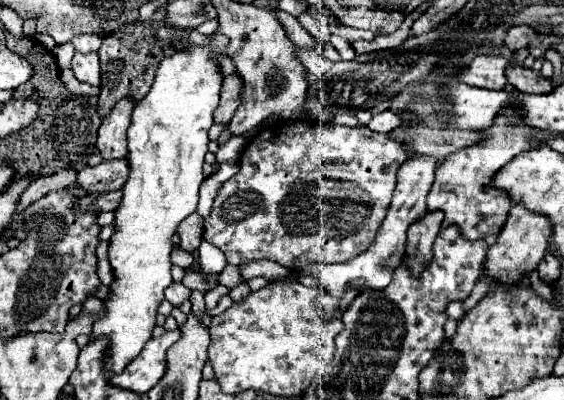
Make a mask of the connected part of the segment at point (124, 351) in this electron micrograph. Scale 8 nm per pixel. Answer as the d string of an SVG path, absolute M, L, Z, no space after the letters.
M222 34L210 36L210 46L200 48L192 46L188 52L176 52L162 60L158 66L154 84L150 92L140 100L132 112L132 124L128 126L128 178L122 186L122 200L120 206L114 210L114 234L108 240L108 262L114 272L114 282L110 284L110 296L104 300L104 316L100 320L94 320L90 340L94 338L108 338L106 354L108 358L102 360L102 370L106 374L106 380L110 380L114 374L120 374L126 364L138 356L152 336L152 328L156 326L156 314L158 306L164 300L164 290L172 284L170 276L170 252L172 252L172 236L176 234L178 224L196 210L198 204L198 188L204 180L202 164L204 154L208 152L208 130L212 126L212 114L220 100L220 88L222 88L222 76L218 72L218 64L210 60L210 52L216 52L222 56L222 50L226 48L226 38Z

